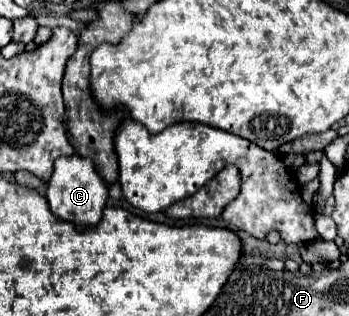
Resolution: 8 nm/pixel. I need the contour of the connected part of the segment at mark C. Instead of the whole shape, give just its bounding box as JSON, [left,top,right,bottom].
[45,155,107,229]

